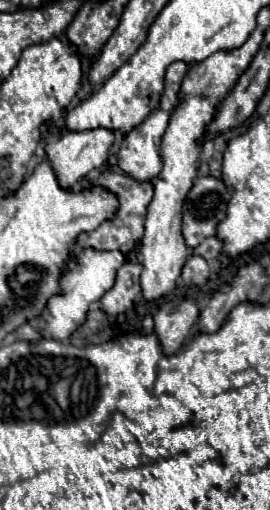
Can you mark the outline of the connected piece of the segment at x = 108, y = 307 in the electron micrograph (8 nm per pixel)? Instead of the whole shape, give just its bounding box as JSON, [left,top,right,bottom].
[101,263,141,315]

